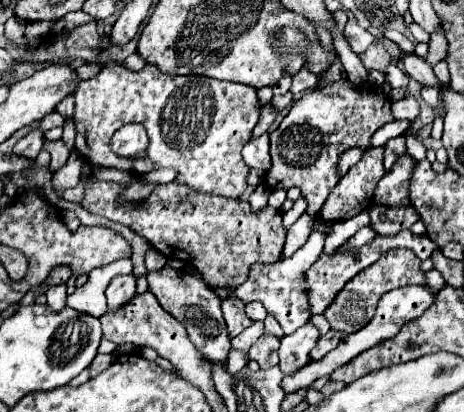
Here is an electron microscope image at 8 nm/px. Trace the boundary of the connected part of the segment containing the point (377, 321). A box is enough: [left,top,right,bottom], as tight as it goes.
[283,285,435,393]

